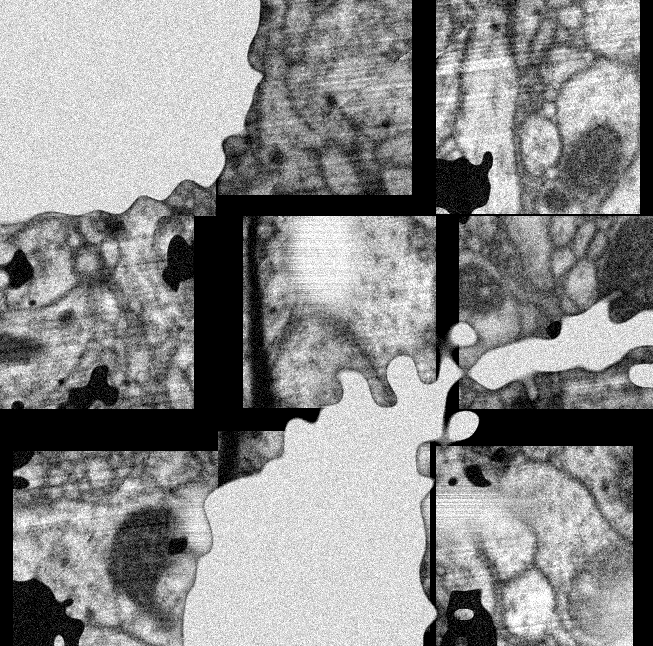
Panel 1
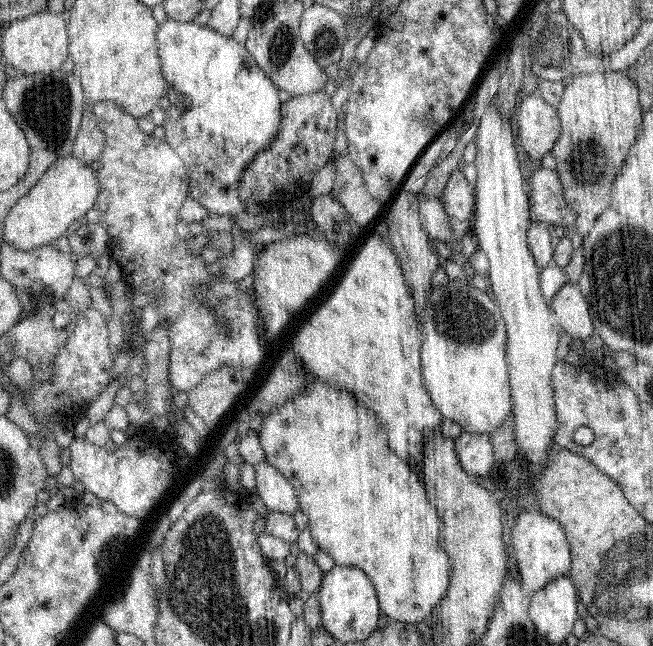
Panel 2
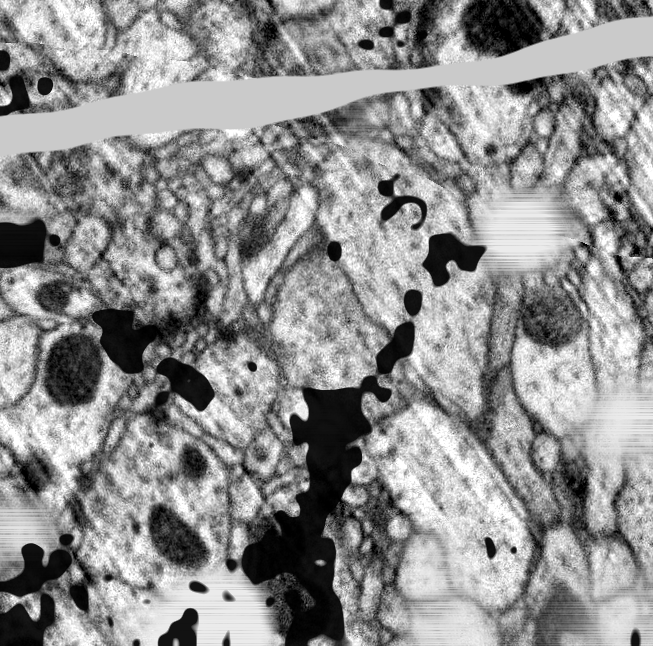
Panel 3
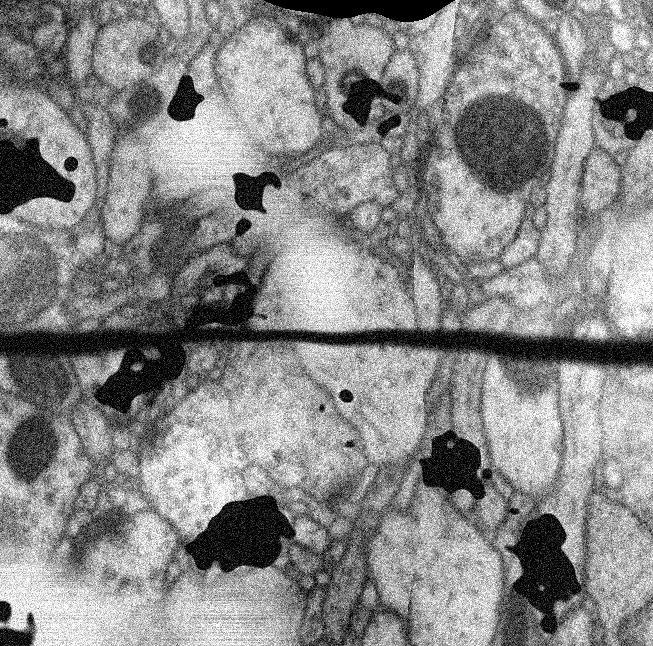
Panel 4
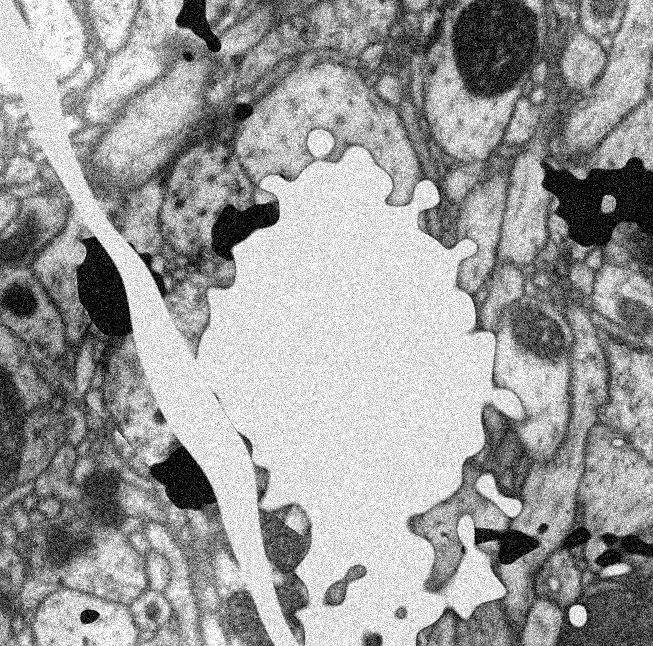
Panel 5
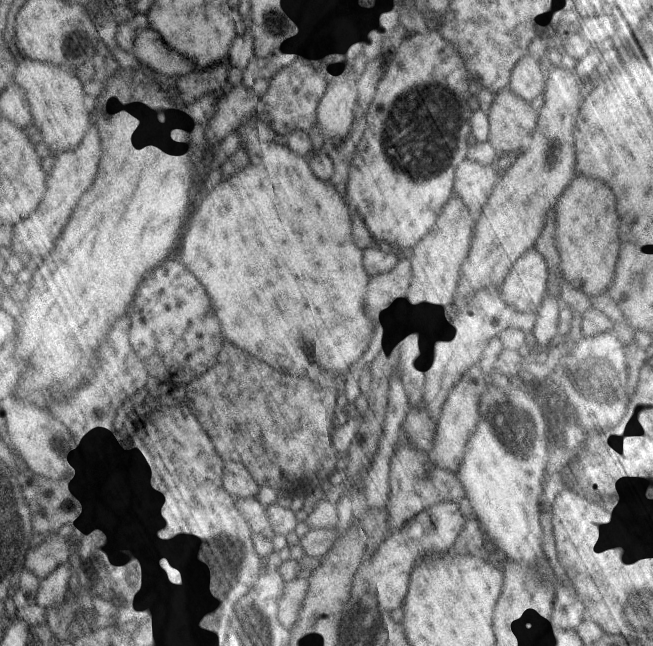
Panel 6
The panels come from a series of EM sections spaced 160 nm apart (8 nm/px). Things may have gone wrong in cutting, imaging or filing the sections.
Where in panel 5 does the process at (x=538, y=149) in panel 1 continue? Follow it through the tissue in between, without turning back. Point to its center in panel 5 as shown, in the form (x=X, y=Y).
(x=583, y=62)

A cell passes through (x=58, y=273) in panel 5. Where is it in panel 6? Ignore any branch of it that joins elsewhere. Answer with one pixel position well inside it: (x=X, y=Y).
(x=89, y=413)

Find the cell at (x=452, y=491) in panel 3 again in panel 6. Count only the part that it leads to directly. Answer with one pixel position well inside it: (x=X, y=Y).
(x=449, y=616)

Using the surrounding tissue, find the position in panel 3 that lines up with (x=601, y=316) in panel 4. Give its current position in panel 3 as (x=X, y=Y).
(x=614, y=226)

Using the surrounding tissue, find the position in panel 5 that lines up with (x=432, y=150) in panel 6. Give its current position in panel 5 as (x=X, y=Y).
(x=495, y=77)

